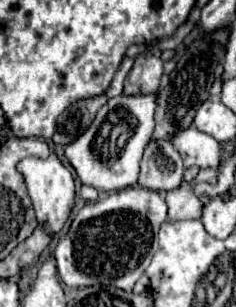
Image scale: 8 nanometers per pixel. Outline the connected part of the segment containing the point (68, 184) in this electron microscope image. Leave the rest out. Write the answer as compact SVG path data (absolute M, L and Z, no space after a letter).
M50 153L48 157L40 159L40 157L26 157L18 163L18 171L22 173L26 187L28 187L28 195L32 199L36 217L40 223L46 223L46 231L50 233L58 233L64 229L72 205L74 205L74 177L70 173L70 169L66 169L66 165L58 159L56 153Z

